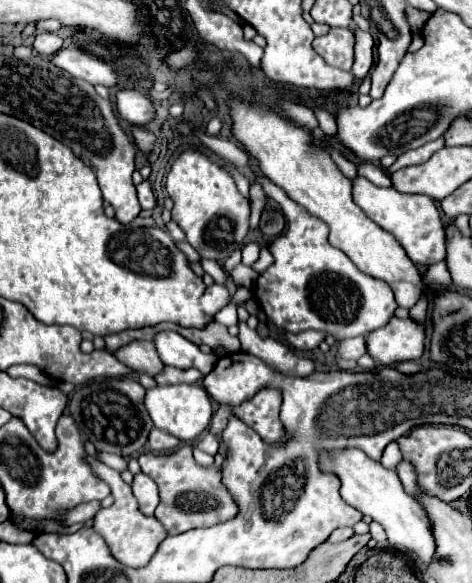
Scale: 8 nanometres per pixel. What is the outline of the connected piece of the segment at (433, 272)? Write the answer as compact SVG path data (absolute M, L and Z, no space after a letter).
M440 261L440 263L432 265L432 267L428 269L428 273L424 275L424 283L426 283L426 285L430 285L430 283L438 283L438 285L448 287L448 285L452 283L452 279L450 279L450 271L448 271L446 261Z

